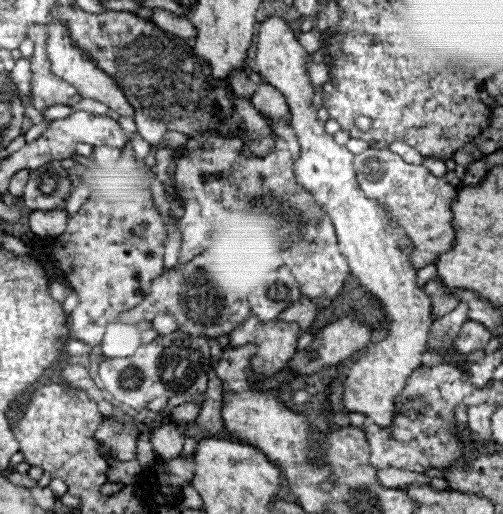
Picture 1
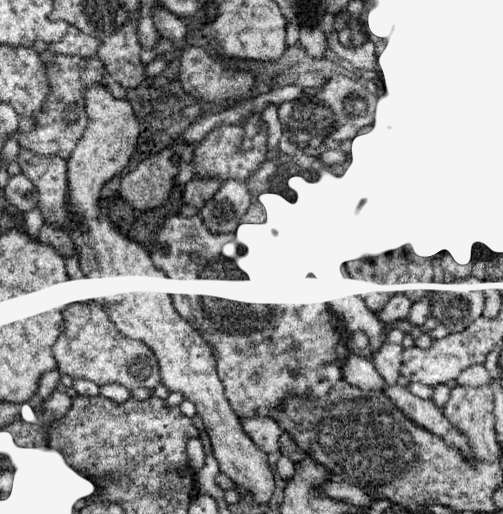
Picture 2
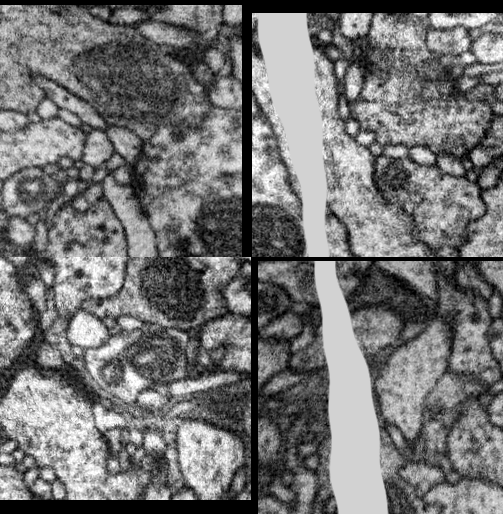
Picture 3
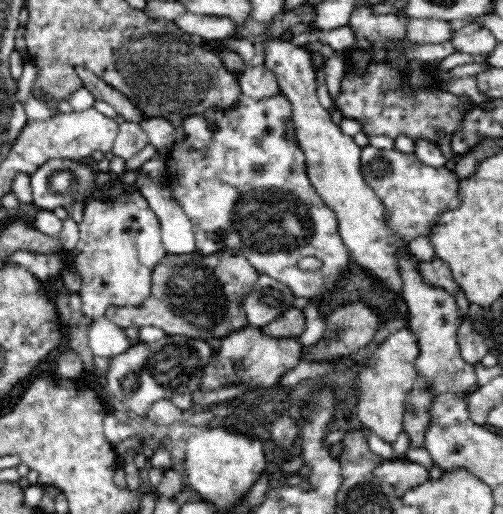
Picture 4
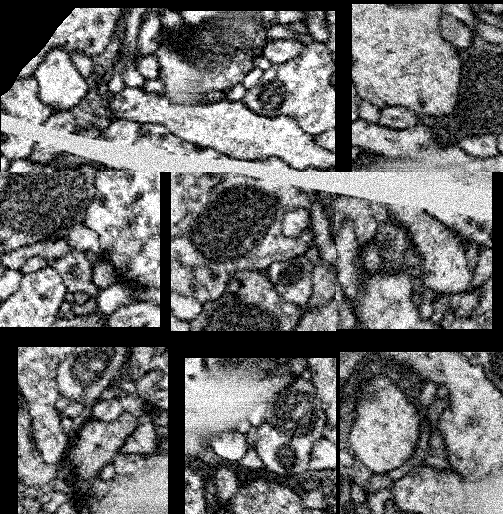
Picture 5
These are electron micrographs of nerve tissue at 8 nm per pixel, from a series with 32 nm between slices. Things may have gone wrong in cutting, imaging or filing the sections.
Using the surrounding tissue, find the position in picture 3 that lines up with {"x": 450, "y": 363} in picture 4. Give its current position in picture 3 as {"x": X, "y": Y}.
{"x": 478, "y": 362}

